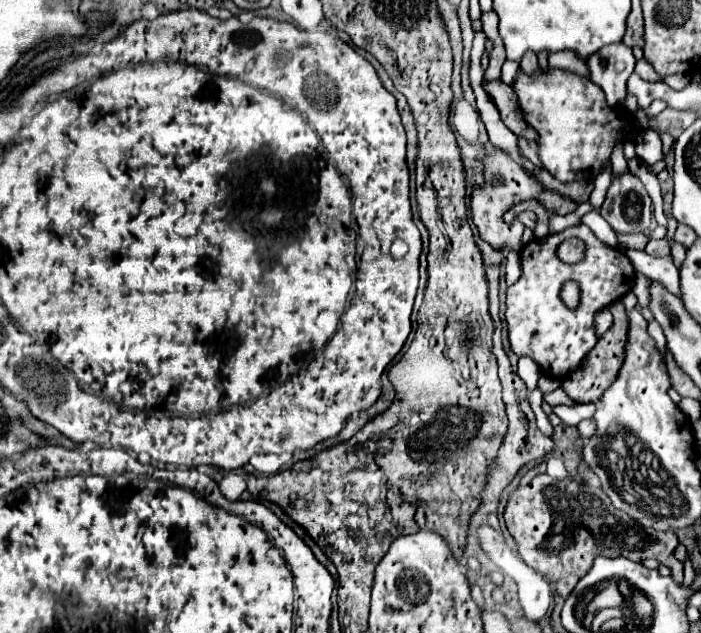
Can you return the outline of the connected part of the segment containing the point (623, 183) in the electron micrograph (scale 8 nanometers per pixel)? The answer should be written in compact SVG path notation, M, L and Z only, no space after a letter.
M628 172L612 182L600 214L614 228L614 232L636 234L650 228L652 202L642 182Z

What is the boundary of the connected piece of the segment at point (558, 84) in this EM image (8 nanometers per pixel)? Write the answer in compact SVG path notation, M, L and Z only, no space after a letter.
M536 68L534 74L526 74L518 70L512 88L528 118L528 126L538 132L536 144L542 166L560 182L582 180L586 168L592 168L592 178L596 178L610 164L614 146L632 136L632 116L626 122L624 110L614 112L600 86L576 72Z

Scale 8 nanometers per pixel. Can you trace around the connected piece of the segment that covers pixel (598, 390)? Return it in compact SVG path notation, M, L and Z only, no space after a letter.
M620 300L612 302L612 306L608 306L608 310L614 316L612 328L588 352L588 358L584 358L584 366L580 366L580 370L576 370L576 374L572 374L572 378L564 378L564 382L562 382L562 390L574 402L596 402L604 394L604 390L612 384L612 378L616 378L616 374L620 370L620 362L624 360L624 342L626 342L626 332L628 332L626 310Z

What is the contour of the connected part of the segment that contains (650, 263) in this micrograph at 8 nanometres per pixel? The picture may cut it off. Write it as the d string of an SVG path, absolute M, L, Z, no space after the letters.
M628 250L626 256L630 258L638 274L644 274L652 280L660 280L664 282L664 286L668 286L668 290L676 290L676 294L680 294L678 266L674 264L672 254L666 258L654 258L654 256L648 256L644 250Z

